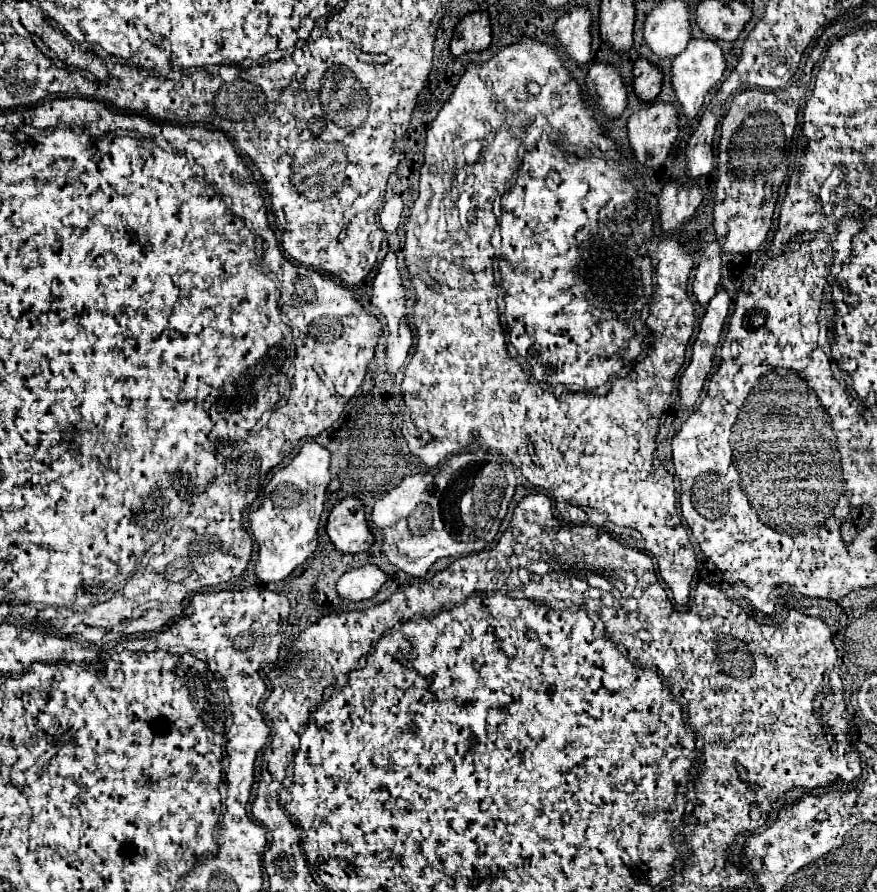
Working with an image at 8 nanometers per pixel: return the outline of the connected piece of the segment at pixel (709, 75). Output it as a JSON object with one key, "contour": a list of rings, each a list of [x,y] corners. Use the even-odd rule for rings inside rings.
{"contour":[[[690,39],[688,47],[672,63],[672,85],[686,117],[694,119],[698,115],[704,97],[716,83],[722,81],[724,71],[726,71],[726,57],[714,39]]]}

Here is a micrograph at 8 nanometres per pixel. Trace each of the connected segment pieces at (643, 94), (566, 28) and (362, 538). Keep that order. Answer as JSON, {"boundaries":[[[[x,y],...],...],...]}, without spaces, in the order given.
{"boundaries":[[[[640,57],[634,63],[634,91],[638,99],[650,103],[662,89],[662,71],[648,59]]],[[[574,5],[570,11],[558,17],[554,31],[560,45],[564,45],[564,53],[568,59],[584,65],[590,61],[590,27],[592,27],[592,11],[580,5]]],[[[346,497],[334,505],[328,517],[328,535],[338,551],[362,553],[374,545],[374,535],[368,529],[364,505],[358,497]]]]}

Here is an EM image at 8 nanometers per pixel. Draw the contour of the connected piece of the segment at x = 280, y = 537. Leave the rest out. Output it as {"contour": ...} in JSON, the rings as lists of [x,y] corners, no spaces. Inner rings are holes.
{"contour":[[[308,441],[292,463],[274,473],[268,497],[256,511],[250,511],[250,527],[260,545],[256,577],[262,583],[286,579],[318,547],[318,525],[330,485],[330,453],[314,441]]]}

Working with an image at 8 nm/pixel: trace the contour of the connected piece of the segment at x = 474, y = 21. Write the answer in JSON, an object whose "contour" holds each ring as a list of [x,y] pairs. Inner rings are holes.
{"contour":[[[486,11],[468,13],[454,27],[454,37],[450,51],[454,57],[460,57],[470,51],[482,51],[490,45],[490,19]]]}

